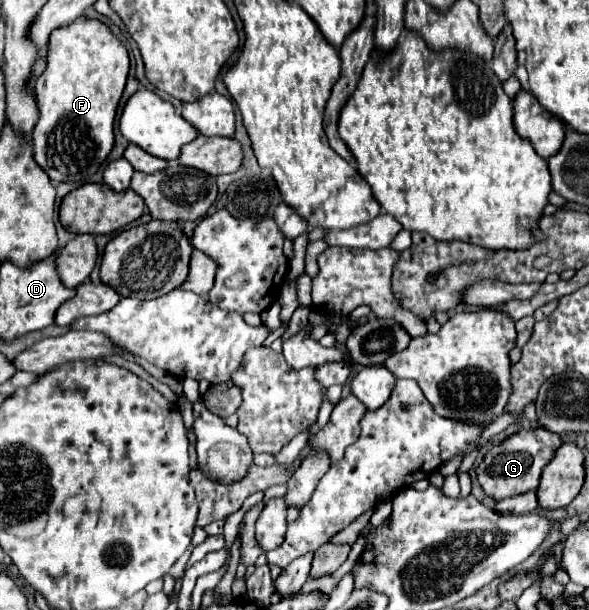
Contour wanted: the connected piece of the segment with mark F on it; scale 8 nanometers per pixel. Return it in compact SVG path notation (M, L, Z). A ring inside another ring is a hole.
M79 18L73 24L59 28L49 38L49 62L45 72L35 82L35 100L39 104L39 120L33 130L33 148L37 164L55 182L71 182L81 186L91 180L99 166L107 160L115 144L113 122L121 94L129 74L127 48L111 34L111 30L97 22Z

